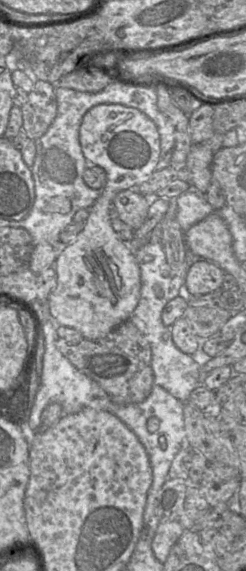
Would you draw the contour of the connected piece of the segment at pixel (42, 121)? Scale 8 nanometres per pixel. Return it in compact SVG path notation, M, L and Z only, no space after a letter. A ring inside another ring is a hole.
M35 81L28 95L28 101L21 107L23 131L31 140L43 136L57 114L56 85L44 81Z

